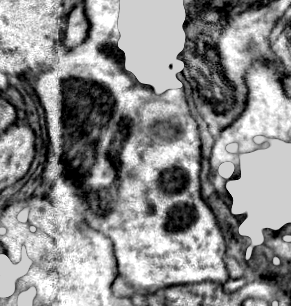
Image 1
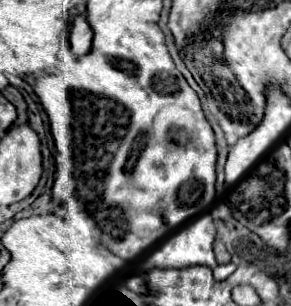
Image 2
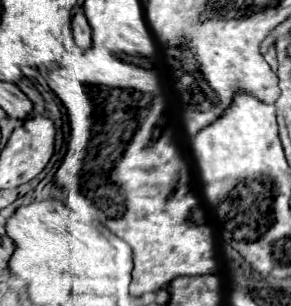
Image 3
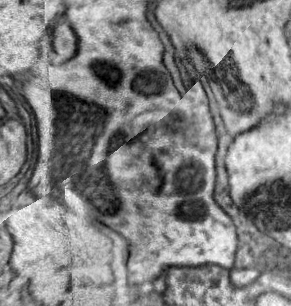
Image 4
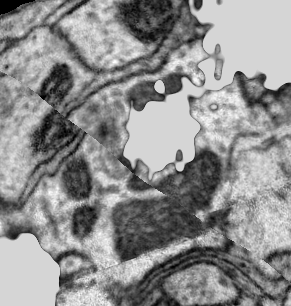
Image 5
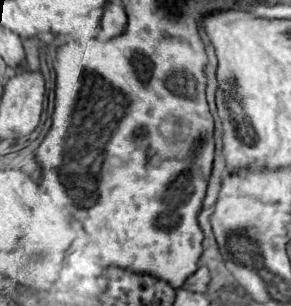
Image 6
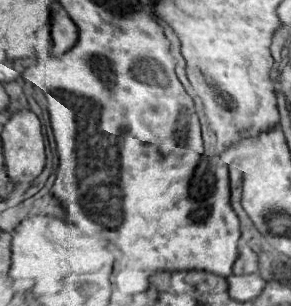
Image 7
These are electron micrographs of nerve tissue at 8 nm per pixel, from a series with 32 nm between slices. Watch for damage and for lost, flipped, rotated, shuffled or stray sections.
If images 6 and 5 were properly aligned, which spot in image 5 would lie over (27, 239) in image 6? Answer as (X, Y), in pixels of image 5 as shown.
(276, 188)

